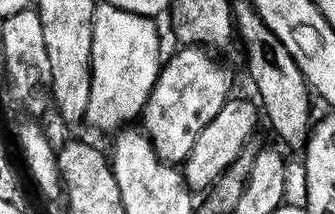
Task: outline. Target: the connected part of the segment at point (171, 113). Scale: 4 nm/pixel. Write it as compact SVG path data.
M183 46L178 49L180 52L175 57L164 63L163 70L159 74L159 81L149 98L149 102L143 107L141 117L142 131L146 132L151 140L151 145L165 163L172 166L186 164L189 154L193 154L193 146L197 146L197 138L201 138L201 130L221 114L221 110L232 99L231 87L235 84L235 76L227 68L222 68L214 60L210 51L194 46Z

